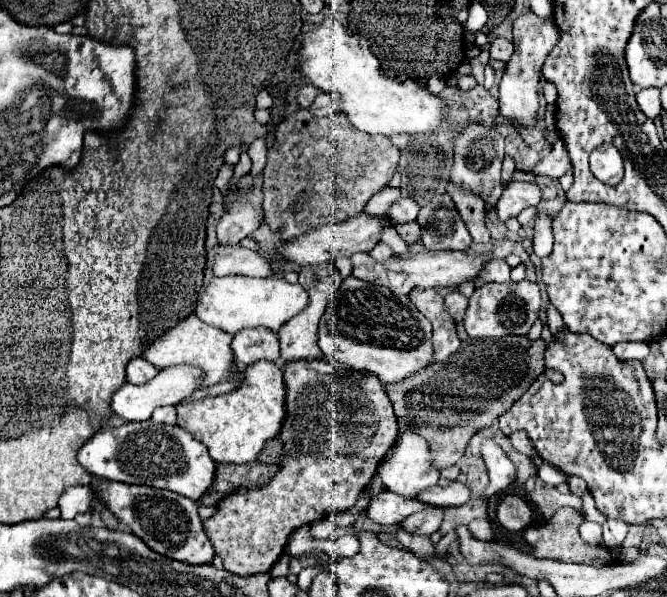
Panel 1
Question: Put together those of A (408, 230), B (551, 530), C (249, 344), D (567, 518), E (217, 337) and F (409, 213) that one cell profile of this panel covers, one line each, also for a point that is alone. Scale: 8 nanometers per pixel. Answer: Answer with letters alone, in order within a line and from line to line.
A
B D
C
E
F

